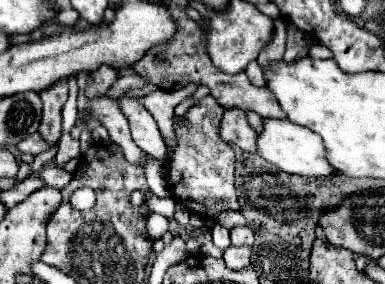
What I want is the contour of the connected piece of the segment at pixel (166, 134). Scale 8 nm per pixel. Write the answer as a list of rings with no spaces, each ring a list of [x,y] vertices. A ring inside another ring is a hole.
[[[188,85],[180,91],[152,91],[148,93],[148,97],[138,97],[138,101],[152,113],[152,117],[156,119],[162,137],[166,139],[168,145],[174,145],[174,131],[172,131],[172,115],[174,115],[174,107],[184,101],[188,95],[192,95],[196,89],[196,85]]]

